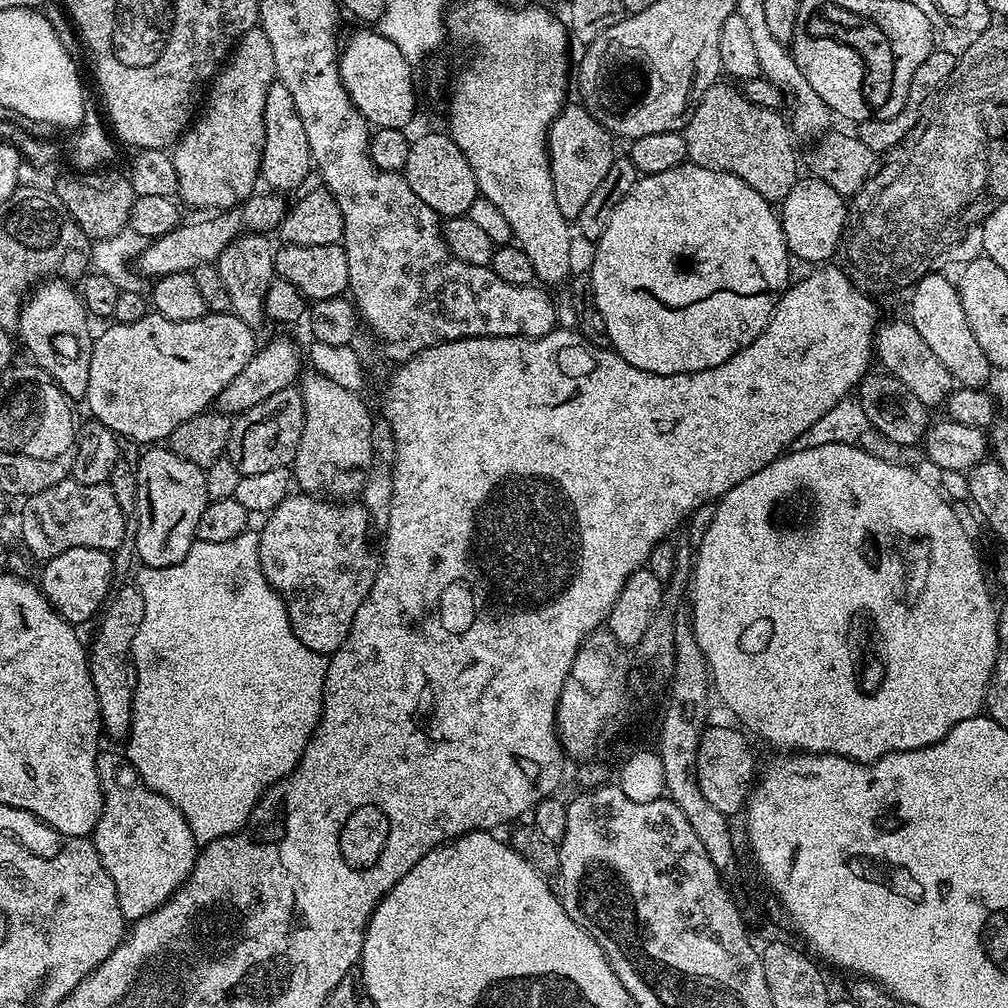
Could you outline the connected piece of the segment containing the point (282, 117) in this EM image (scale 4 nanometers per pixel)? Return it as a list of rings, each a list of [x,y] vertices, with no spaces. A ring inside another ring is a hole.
[[[273,82],[268,87],[266,94],[266,110],[264,111],[264,149],[262,150],[262,158],[260,159],[259,179],[269,184],[269,189],[275,190],[280,194],[288,194],[291,188],[296,188],[308,176],[308,171],[313,171],[312,151],[310,150],[310,142],[306,138],[306,130],[302,127],[302,118],[298,118],[298,110],[294,106],[294,98],[290,94],[290,90],[286,90],[286,86],[279,82]]]

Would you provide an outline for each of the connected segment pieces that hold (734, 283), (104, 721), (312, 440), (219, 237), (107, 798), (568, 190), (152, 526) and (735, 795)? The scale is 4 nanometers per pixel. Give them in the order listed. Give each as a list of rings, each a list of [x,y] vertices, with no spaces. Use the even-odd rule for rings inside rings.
[[[691,162],[678,164],[661,173],[641,175],[636,185],[614,206],[614,214],[610,214],[610,222],[606,222],[606,230],[602,230],[602,238],[595,241],[596,253],[592,256],[592,293],[594,302],[606,321],[608,343],[613,352],[617,352],[630,366],[638,366],[638,370],[646,370],[650,374],[682,374],[683,372],[701,372],[714,366],[722,366],[740,348],[745,348],[766,326],[771,318],[782,293],[789,287],[788,280],[788,240],[784,236],[784,228],[780,224],[777,209],[769,200],[762,198],[758,190],[746,186],[742,178],[729,172],[720,172],[717,168],[703,168]]]
[[[129,586],[129,588],[117,587],[111,593],[110,599],[102,609],[99,617],[100,625],[96,628],[96,637],[88,648],[88,669],[90,678],[94,682],[94,694],[98,694],[98,710],[100,711],[100,722],[102,732],[105,737],[112,740],[127,741],[132,730],[132,703],[134,702],[134,690],[136,689],[136,667],[132,664],[132,643],[138,634],[138,626],[142,626],[142,614],[144,613],[144,603],[139,588]]]
[[[308,370],[299,377],[298,387],[304,399],[304,425],[298,442],[296,458],[290,467],[294,484],[301,493],[321,494],[326,498],[352,498],[364,488],[368,471],[372,468],[372,416],[368,408],[355,396],[351,387],[330,382],[322,373]]]
[[[224,210],[213,220],[196,220],[193,224],[181,223],[172,231],[155,237],[144,247],[140,255],[138,268],[145,277],[155,278],[166,274],[178,274],[179,272],[191,272],[194,266],[199,264],[210,264],[219,261],[222,250],[230,246],[236,237],[241,235],[242,228],[236,221],[237,213],[232,210]]]
[[[101,751],[96,758],[96,769],[100,775],[100,788],[104,791],[104,805],[90,839],[98,850],[98,858],[102,858],[102,866],[106,866],[106,874],[110,874],[114,882],[125,921],[135,922],[161,908],[181,888],[192,872],[198,845],[183,814],[162,794],[145,786],[134,765],[129,764],[121,753],[119,756],[116,752]]]
[[[565,103],[564,109],[556,116],[556,121],[548,129],[548,161],[552,167],[554,198],[558,198],[558,210],[570,222],[582,214],[582,206],[590,199],[590,194],[606,178],[614,159],[612,143],[614,137],[585,110],[583,103]]]
[[[167,446],[141,451],[136,495],[138,526],[134,533],[139,563],[146,568],[165,568],[182,562],[196,540],[198,518],[202,518],[208,501],[203,468],[186,462],[186,458],[178,458]]]
[[[705,727],[698,742],[694,763],[696,785],[702,792],[702,798],[706,798],[706,802],[710,802],[714,810],[732,818],[735,817],[734,814],[739,808],[741,811],[745,807],[746,799],[750,794],[750,785],[754,780],[752,748],[748,745],[749,737],[739,727],[736,727],[737,729],[712,727]]]

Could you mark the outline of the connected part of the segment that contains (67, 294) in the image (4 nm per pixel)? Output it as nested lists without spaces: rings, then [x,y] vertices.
[[[54,278],[41,283],[27,297],[20,310],[18,333],[25,350],[32,355],[31,363],[42,369],[69,401],[83,401],[90,386],[90,354],[94,332],[88,329],[90,313],[80,301],[79,291],[58,281]]]

